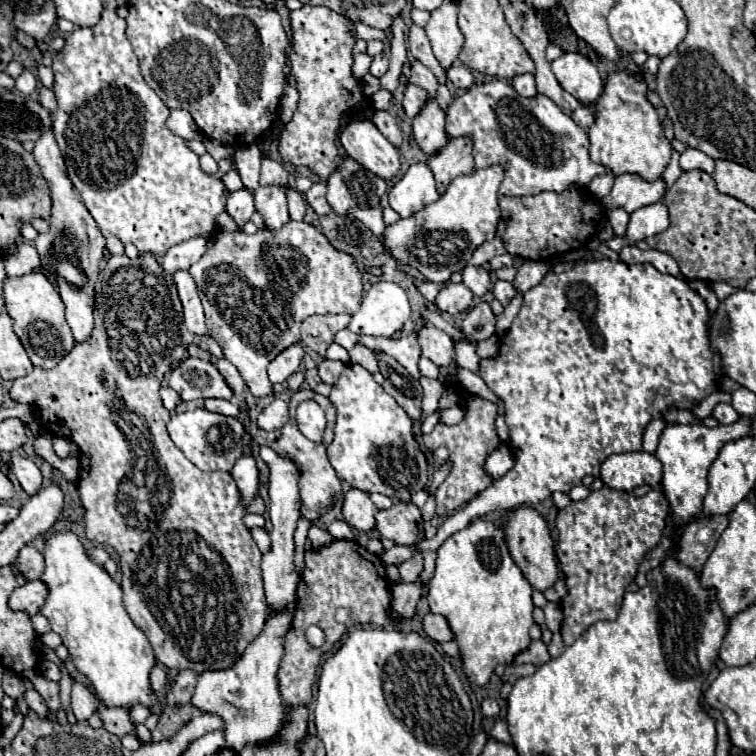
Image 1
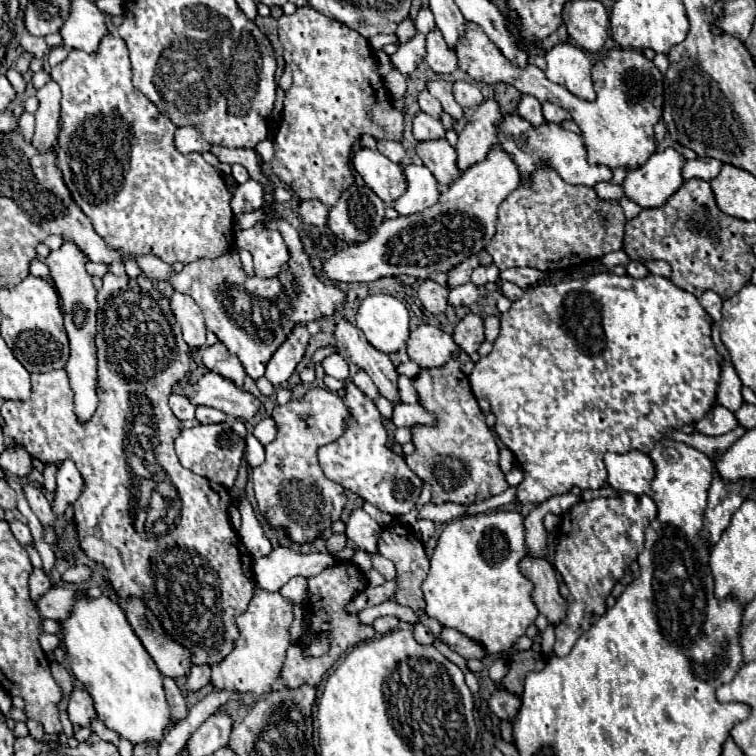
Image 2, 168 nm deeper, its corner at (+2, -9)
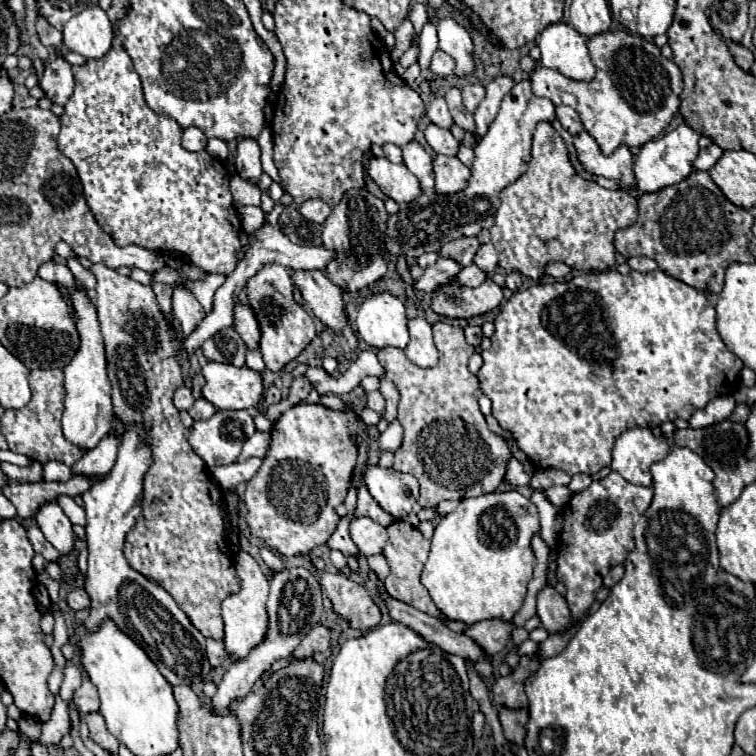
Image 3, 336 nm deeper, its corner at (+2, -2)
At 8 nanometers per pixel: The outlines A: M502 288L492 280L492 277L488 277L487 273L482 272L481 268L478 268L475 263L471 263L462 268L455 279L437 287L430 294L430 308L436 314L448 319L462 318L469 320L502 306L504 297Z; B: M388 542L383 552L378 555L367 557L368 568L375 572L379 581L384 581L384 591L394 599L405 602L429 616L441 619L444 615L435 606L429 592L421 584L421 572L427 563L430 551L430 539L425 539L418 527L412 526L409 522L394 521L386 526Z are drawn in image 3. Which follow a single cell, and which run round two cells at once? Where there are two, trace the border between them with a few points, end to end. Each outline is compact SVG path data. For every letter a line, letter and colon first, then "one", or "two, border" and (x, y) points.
A: two, border (488, 277), (475, 287), (465, 286), (455, 279)
B: two, border (382, 552), (389, 569), (389, 573), (384, 581)

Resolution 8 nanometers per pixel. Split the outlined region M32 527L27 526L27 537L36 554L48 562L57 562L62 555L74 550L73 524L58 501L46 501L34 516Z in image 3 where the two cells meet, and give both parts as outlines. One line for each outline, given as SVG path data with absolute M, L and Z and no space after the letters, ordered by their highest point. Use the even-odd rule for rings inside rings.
M46 501L38 509L33 522L45 535L45 539L60 552L61 555L68 555L74 550L73 524L61 509L58 501Z
M33 523L32 527L33 528L30 528L30 525L27 526L26 531L33 550L36 554L41 554L43 559L46 560L46 563L57 562L57 559L62 556L60 552L45 539L45 535L43 535L43 532L38 528L38 525Z

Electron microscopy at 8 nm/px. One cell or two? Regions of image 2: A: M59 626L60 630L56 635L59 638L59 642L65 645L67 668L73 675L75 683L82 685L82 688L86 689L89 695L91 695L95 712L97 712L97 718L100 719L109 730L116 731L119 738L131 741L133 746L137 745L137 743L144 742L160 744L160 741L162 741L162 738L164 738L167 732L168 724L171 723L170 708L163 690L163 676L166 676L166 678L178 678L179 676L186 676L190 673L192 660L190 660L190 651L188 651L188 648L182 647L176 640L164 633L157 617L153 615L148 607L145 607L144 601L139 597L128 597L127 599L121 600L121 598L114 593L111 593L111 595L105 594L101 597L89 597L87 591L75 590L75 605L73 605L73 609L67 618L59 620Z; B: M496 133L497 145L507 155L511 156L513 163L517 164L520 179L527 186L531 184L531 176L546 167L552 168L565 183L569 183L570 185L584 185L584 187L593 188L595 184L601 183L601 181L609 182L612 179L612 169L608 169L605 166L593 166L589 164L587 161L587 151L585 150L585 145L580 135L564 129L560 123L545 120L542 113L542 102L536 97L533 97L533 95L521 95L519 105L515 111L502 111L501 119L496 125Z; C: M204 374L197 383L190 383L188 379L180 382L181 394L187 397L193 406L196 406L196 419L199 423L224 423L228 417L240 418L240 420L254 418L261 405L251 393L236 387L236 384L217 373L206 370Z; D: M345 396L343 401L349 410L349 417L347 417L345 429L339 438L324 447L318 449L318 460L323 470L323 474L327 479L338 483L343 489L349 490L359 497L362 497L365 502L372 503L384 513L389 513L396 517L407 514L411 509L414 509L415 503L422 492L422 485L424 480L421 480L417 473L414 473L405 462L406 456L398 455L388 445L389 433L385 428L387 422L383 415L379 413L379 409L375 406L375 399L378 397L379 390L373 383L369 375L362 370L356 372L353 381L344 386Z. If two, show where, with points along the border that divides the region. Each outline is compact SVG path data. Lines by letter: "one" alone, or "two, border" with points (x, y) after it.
A: two, border (111, 595), (110, 597), (123, 609), (126, 620), (133, 632), (163, 675)
B: two, border (515, 111), (533, 125), (539, 125), (546, 121)
C: two, border (196, 406), (212, 406), (222, 410), (228, 416)
D: two, border (351, 382), (354, 382), (374, 400)

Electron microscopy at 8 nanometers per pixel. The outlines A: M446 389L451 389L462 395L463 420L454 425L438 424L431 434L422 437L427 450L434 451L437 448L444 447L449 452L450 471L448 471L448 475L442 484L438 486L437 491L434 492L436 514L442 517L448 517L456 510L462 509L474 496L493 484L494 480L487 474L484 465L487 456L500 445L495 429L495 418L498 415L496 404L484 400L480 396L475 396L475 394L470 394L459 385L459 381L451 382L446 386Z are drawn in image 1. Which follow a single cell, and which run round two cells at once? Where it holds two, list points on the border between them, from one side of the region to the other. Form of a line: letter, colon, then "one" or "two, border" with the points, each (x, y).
A: one

